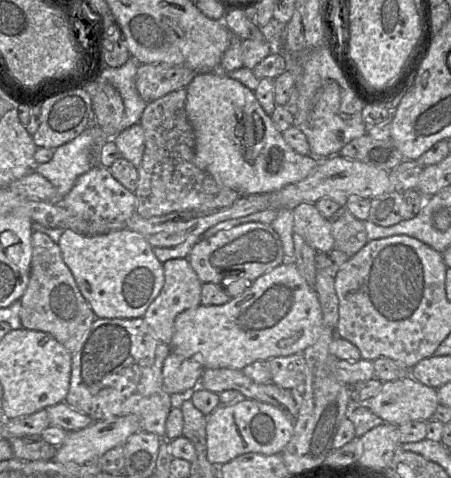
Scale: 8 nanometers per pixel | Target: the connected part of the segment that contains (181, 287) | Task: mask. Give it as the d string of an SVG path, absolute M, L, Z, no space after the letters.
M187 257L167 260L163 263L163 270L163 287L159 295L148 306L143 318L155 337L170 346L175 318L184 310L194 308L200 304L203 283L199 280Z

